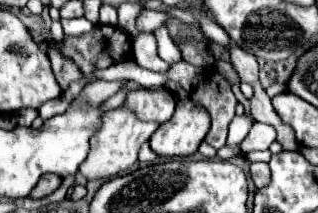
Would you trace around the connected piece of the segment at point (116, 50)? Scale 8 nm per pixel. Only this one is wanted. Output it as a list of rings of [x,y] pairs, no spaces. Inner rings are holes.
[[[96,26],[90,34],[80,38],[66,36],[58,48],[68,58],[78,62],[82,74],[92,74],[98,68],[108,68],[116,62],[122,62],[130,56],[132,50],[128,36],[112,26]]]

